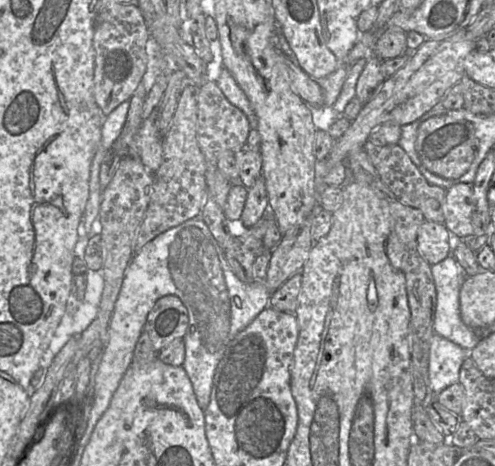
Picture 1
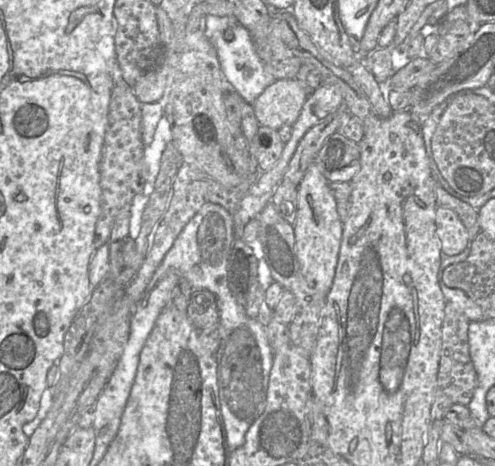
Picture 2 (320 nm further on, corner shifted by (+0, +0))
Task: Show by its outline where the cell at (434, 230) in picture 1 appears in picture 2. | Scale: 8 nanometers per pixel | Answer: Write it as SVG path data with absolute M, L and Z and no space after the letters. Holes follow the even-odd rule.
M438 206L435 214L436 232L444 255L461 253L470 245L468 232L455 211Z

